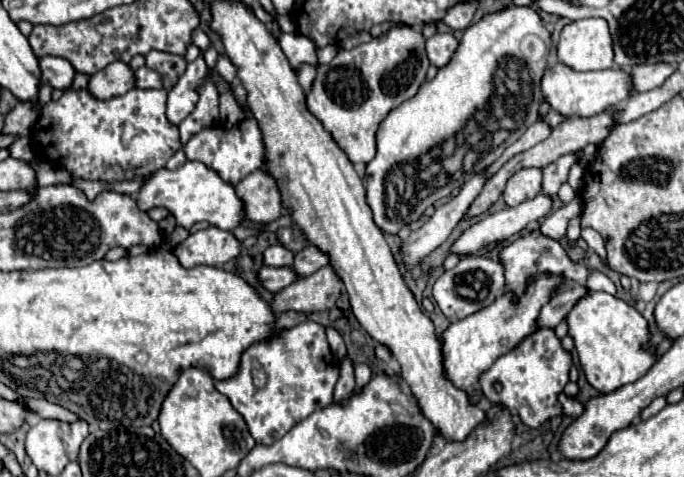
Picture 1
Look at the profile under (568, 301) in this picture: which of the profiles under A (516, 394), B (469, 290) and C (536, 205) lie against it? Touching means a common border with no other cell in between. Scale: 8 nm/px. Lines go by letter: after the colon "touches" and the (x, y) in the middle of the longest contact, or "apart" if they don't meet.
A: touches (545, 327)
B: apart
C: apart

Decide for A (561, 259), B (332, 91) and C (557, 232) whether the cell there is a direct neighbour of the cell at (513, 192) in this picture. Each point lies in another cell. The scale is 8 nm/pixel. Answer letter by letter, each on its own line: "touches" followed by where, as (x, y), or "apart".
A: apart
B: apart
C: apart

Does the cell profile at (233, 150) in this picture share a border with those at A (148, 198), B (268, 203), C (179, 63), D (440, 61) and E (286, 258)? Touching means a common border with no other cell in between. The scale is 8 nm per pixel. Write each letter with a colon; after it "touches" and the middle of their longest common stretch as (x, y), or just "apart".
A: touches (212, 170)
B: touches (250, 173)
C: apart
D: apart
E: apart

